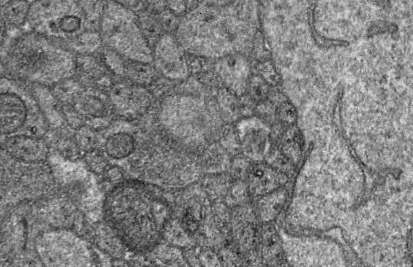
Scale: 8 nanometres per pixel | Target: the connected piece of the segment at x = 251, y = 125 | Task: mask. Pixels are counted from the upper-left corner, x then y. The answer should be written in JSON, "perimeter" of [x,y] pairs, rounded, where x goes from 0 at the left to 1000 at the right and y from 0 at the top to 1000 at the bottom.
{"perimeter":[[[620,427],[586,438],[569,464],[586,581],[613,614],[642,610],[663,539],[656,524],[656,468]]]}

